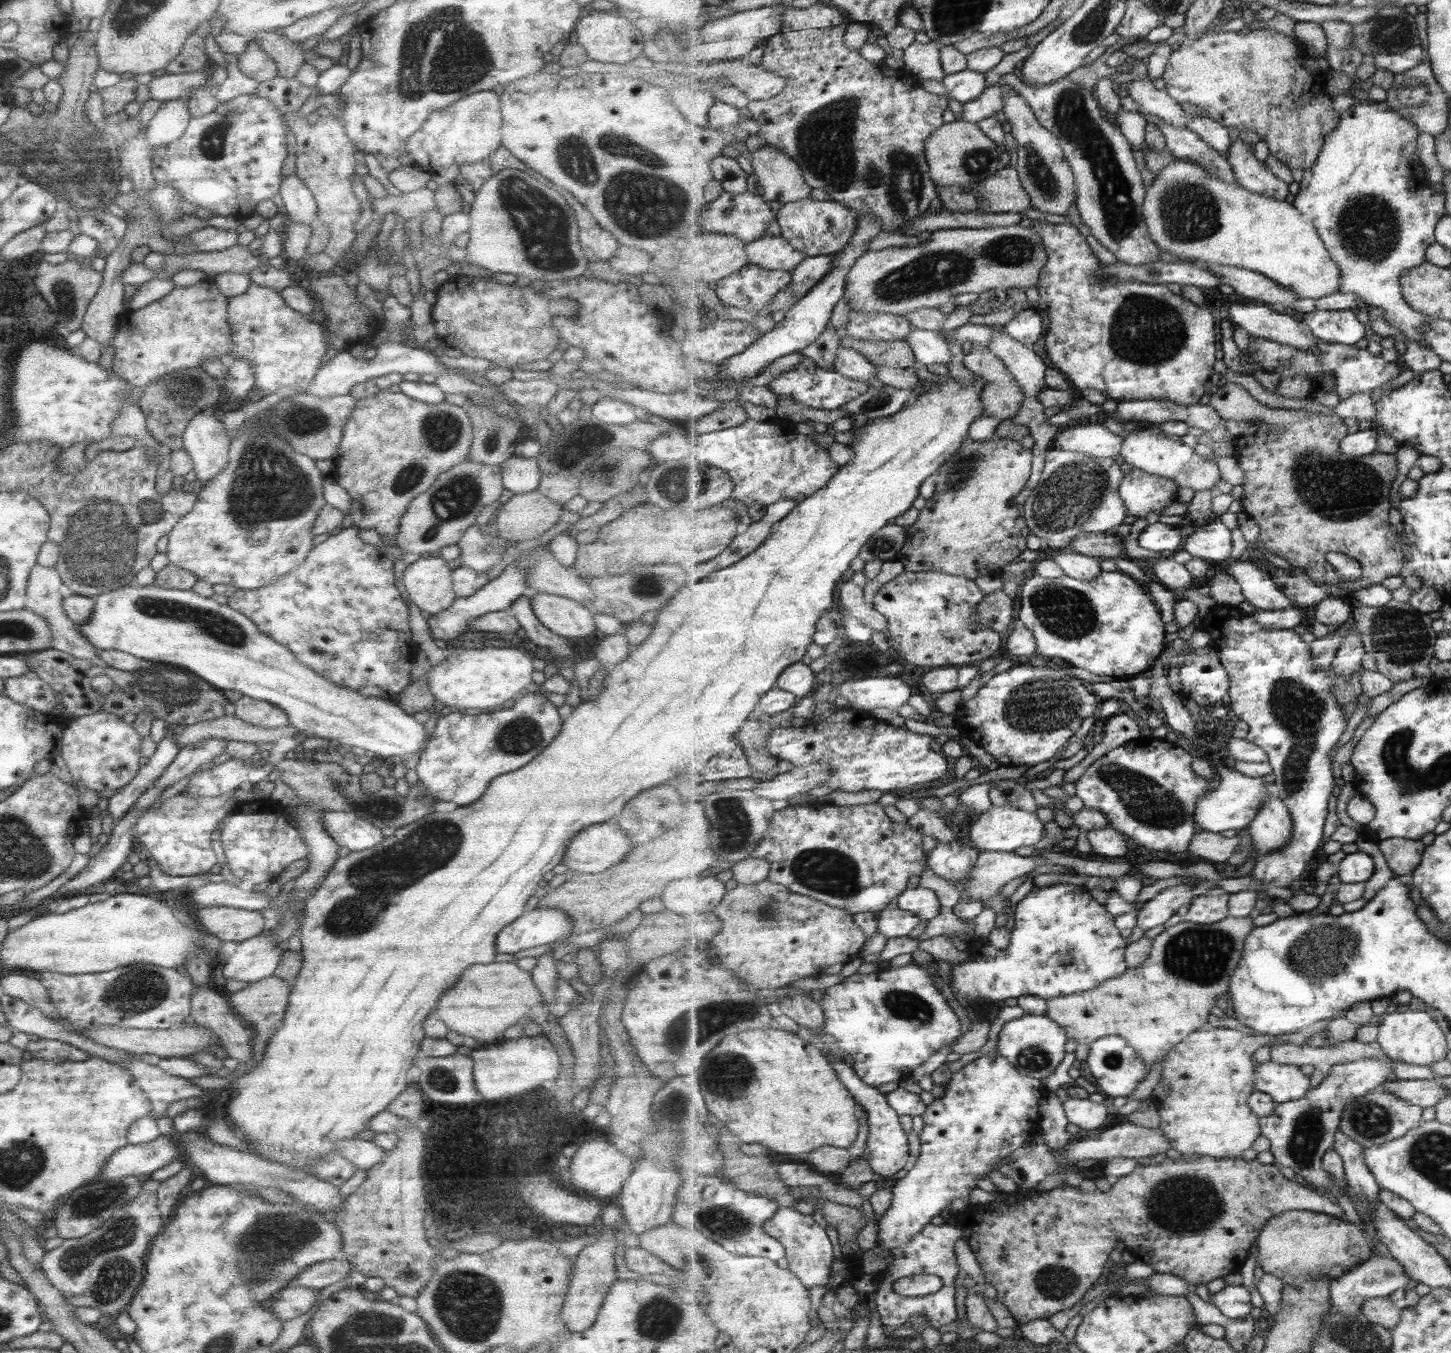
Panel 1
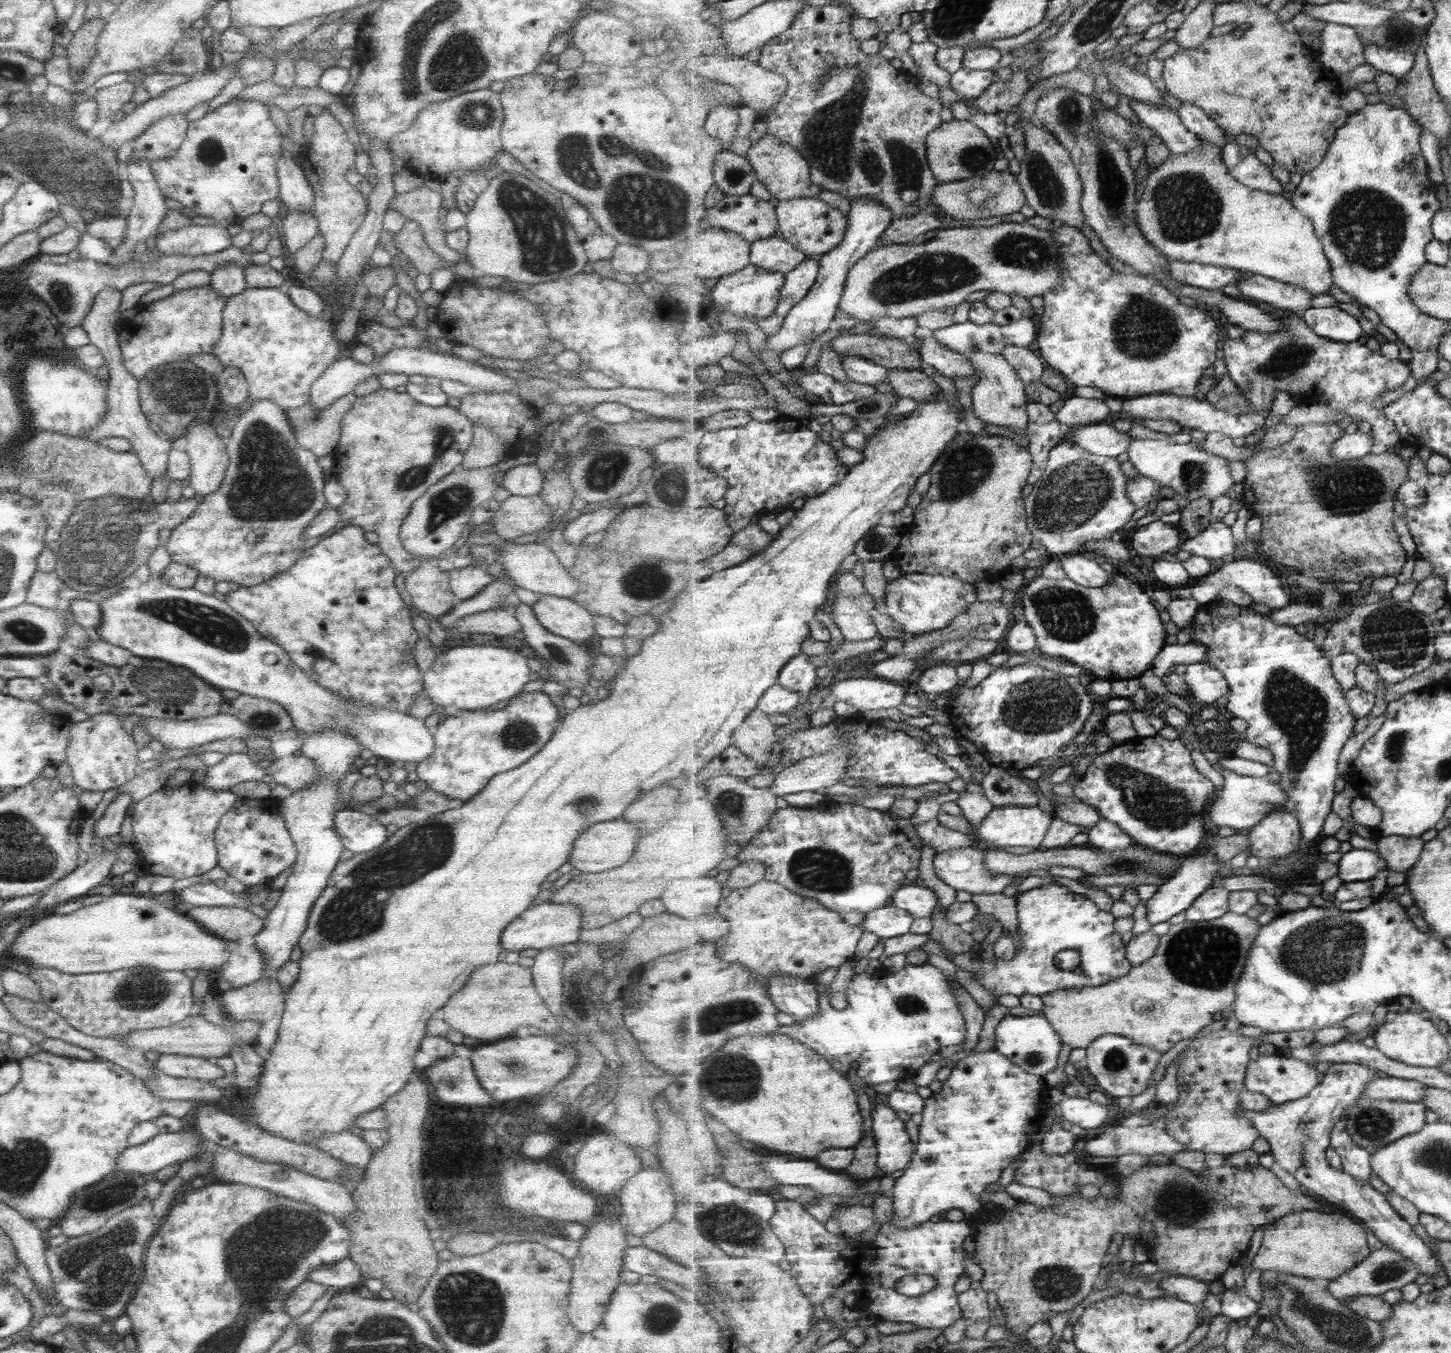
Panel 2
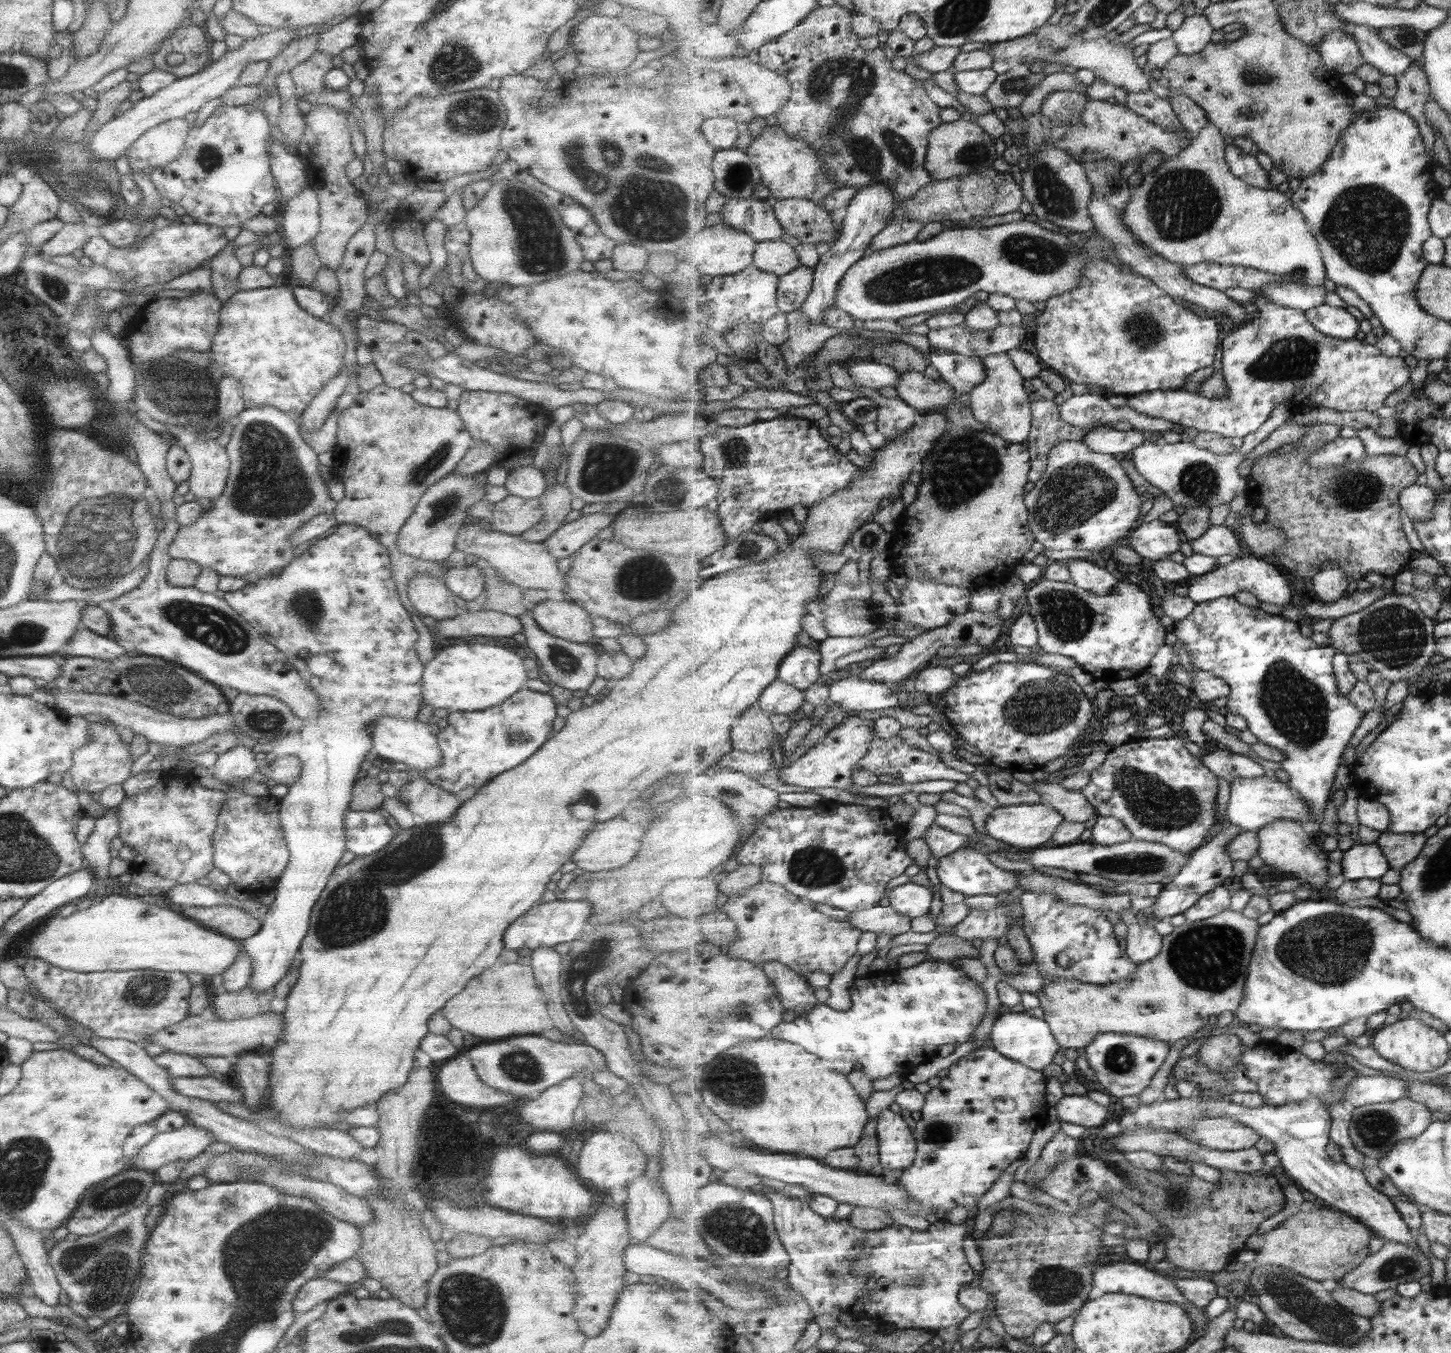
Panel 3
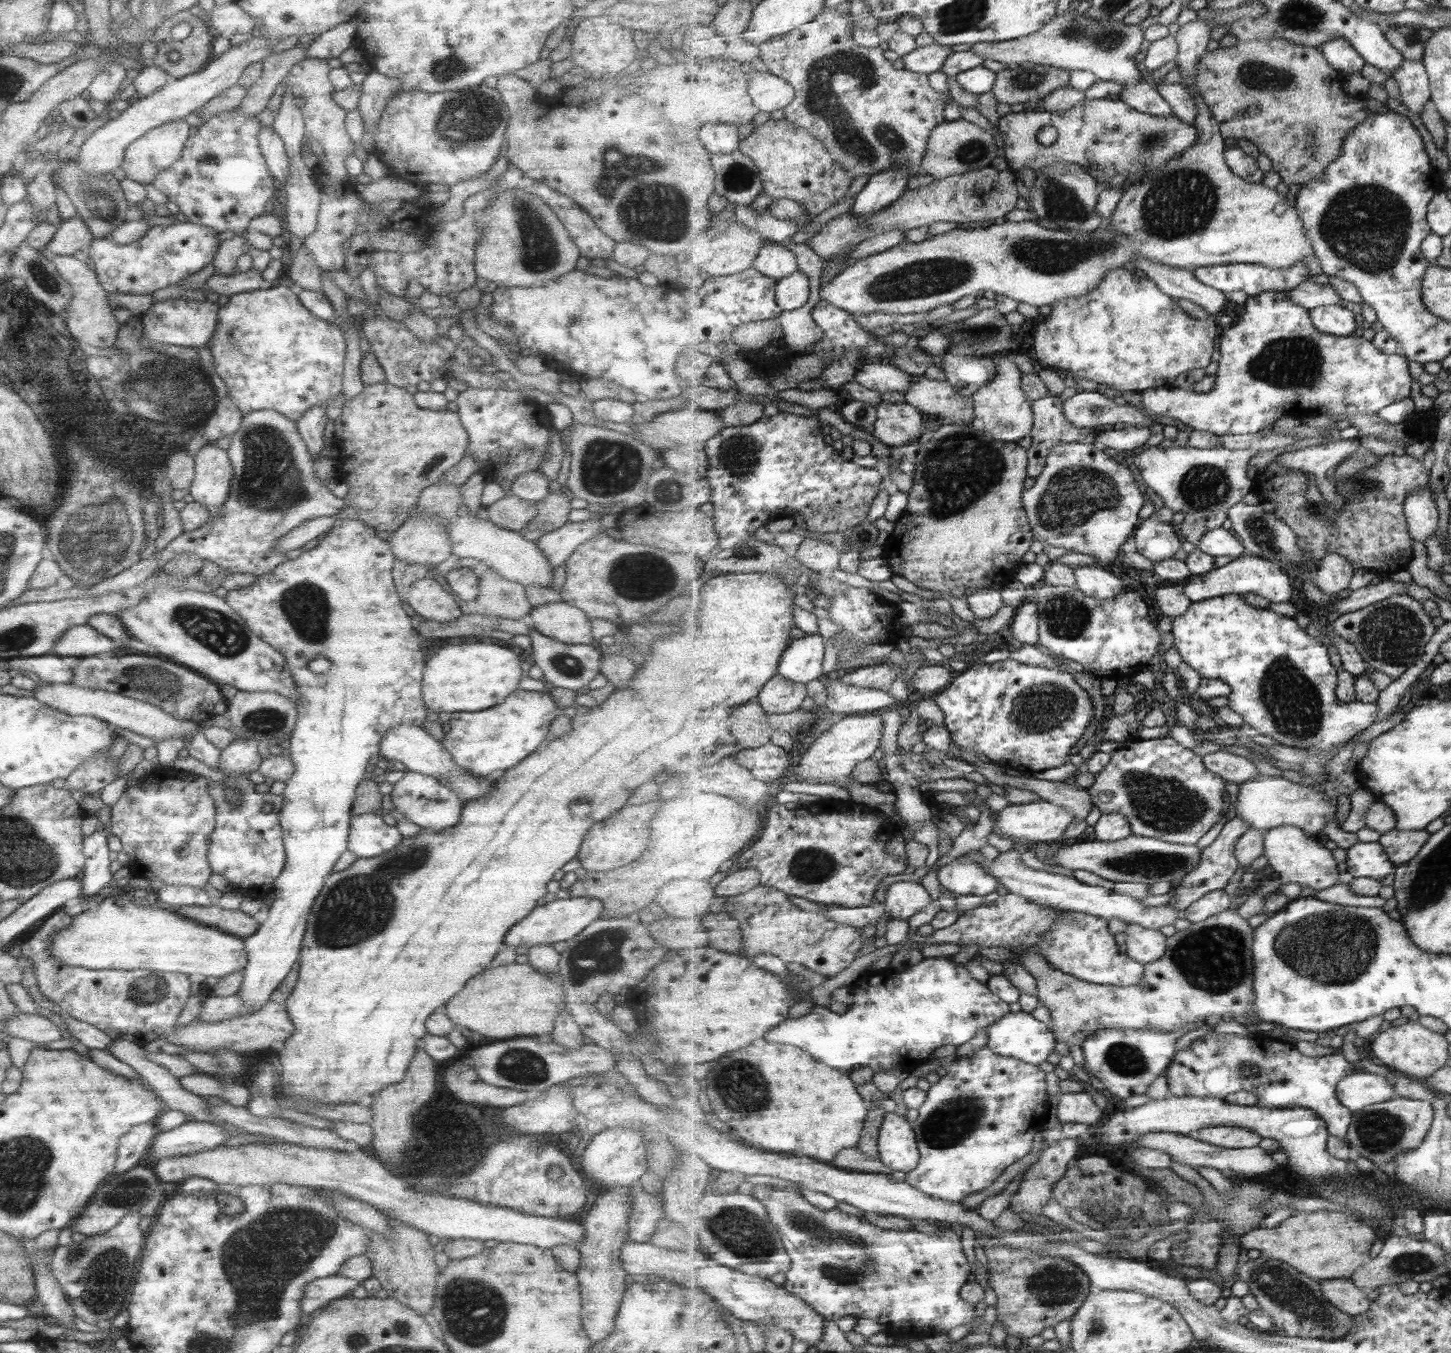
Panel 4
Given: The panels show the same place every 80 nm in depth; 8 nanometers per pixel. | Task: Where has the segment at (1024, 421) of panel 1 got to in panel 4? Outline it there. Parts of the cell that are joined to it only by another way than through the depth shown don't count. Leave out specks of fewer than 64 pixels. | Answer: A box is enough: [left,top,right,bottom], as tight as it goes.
[1028,396,1106,479]

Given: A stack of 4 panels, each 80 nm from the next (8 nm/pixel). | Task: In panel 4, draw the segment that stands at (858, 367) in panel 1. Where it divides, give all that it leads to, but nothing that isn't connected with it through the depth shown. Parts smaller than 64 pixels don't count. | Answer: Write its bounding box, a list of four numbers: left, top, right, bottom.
[855,364,913,394]

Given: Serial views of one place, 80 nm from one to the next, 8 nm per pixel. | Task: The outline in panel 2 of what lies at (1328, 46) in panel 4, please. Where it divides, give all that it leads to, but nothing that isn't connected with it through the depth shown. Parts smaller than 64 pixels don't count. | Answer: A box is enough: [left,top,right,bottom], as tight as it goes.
[1321,23,1367,76]

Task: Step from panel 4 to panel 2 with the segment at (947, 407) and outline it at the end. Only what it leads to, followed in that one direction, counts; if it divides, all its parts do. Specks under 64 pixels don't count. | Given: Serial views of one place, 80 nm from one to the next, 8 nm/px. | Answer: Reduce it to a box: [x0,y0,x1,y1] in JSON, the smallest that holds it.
[887,370,941,405]

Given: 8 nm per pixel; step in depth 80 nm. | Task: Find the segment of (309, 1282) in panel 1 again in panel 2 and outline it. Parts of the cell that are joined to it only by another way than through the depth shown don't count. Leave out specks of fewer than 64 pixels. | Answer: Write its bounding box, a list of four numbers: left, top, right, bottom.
[306,1257,361,1290]

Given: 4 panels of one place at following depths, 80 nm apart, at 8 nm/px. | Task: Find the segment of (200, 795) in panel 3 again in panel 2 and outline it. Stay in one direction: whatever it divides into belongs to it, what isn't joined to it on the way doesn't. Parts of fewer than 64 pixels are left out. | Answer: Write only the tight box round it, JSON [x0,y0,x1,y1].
[126,780,236,880]

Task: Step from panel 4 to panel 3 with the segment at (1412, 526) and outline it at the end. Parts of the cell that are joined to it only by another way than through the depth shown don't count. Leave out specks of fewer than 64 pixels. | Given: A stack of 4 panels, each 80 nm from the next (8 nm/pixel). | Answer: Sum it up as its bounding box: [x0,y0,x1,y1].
[1400,484,1435,524]

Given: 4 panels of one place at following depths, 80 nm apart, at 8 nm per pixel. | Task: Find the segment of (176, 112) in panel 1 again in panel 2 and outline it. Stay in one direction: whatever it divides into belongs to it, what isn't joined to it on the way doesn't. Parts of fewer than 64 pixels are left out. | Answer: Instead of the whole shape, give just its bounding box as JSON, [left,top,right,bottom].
[132,115,188,163]

